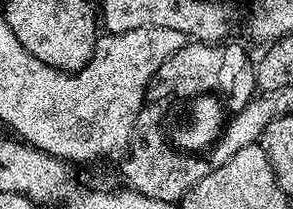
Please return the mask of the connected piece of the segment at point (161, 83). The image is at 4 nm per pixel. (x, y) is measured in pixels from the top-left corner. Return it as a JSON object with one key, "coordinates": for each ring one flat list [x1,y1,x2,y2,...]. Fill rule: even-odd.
{"coordinates":[[187,42,175,54,171,54,155,70,153,80,149,84,147,93,148,99,165,100,168,96,187,96,187,98,198,97,202,94,219,94,224,103,224,107,229,110,244,108,250,100,254,99,258,91,257,69,255,67,254,57,249,57,247,49,239,44,229,44,230,42]]}

